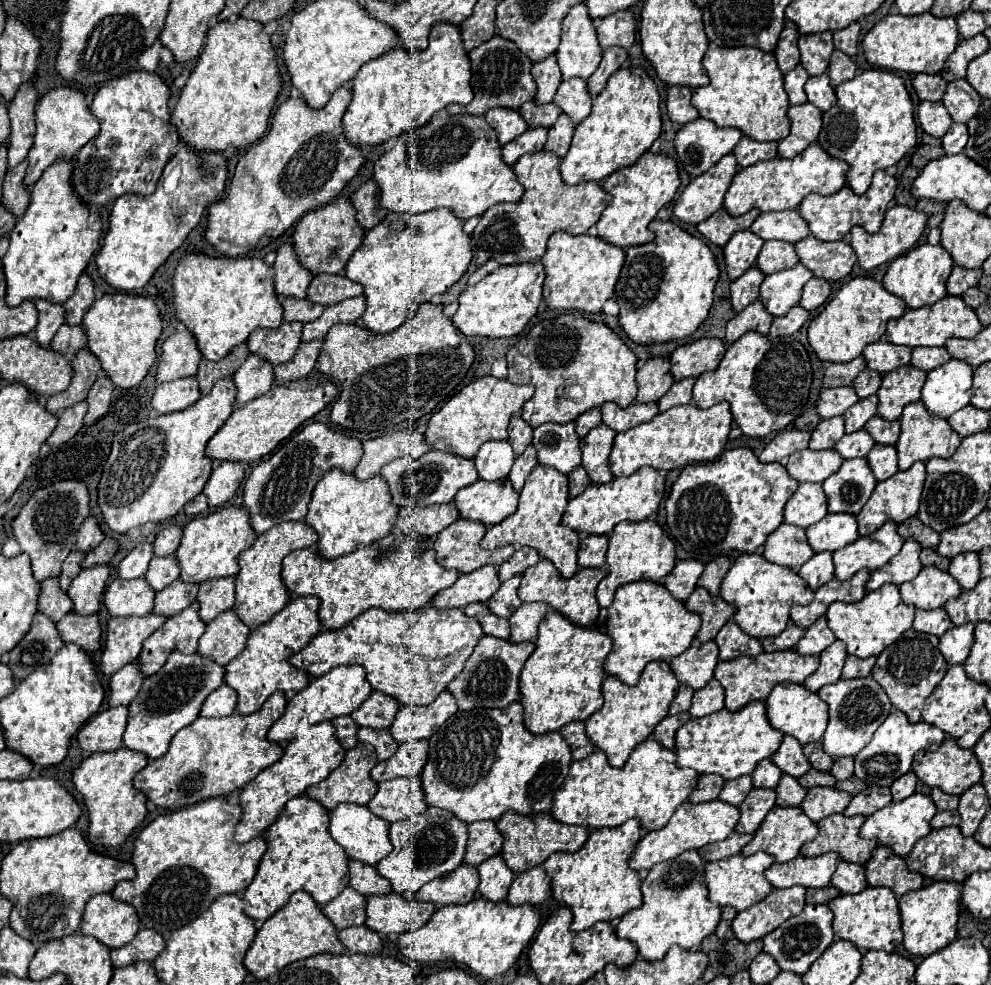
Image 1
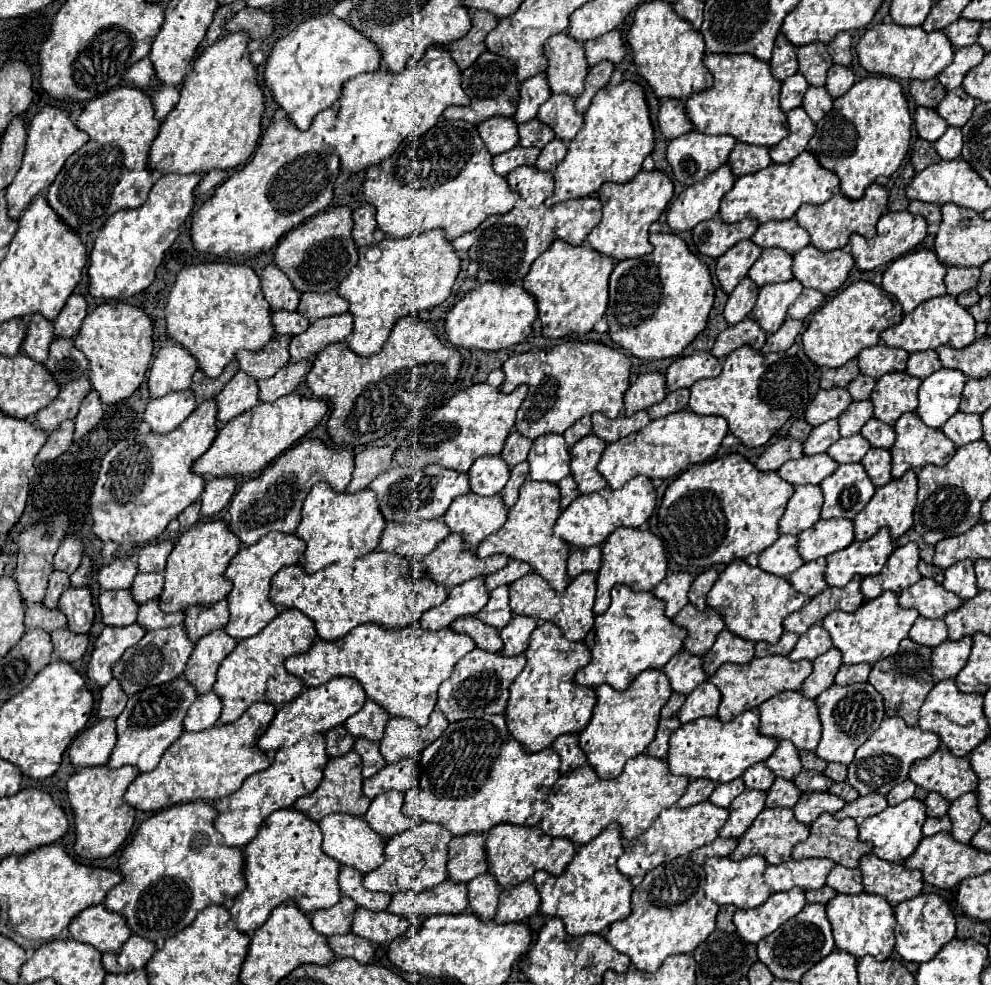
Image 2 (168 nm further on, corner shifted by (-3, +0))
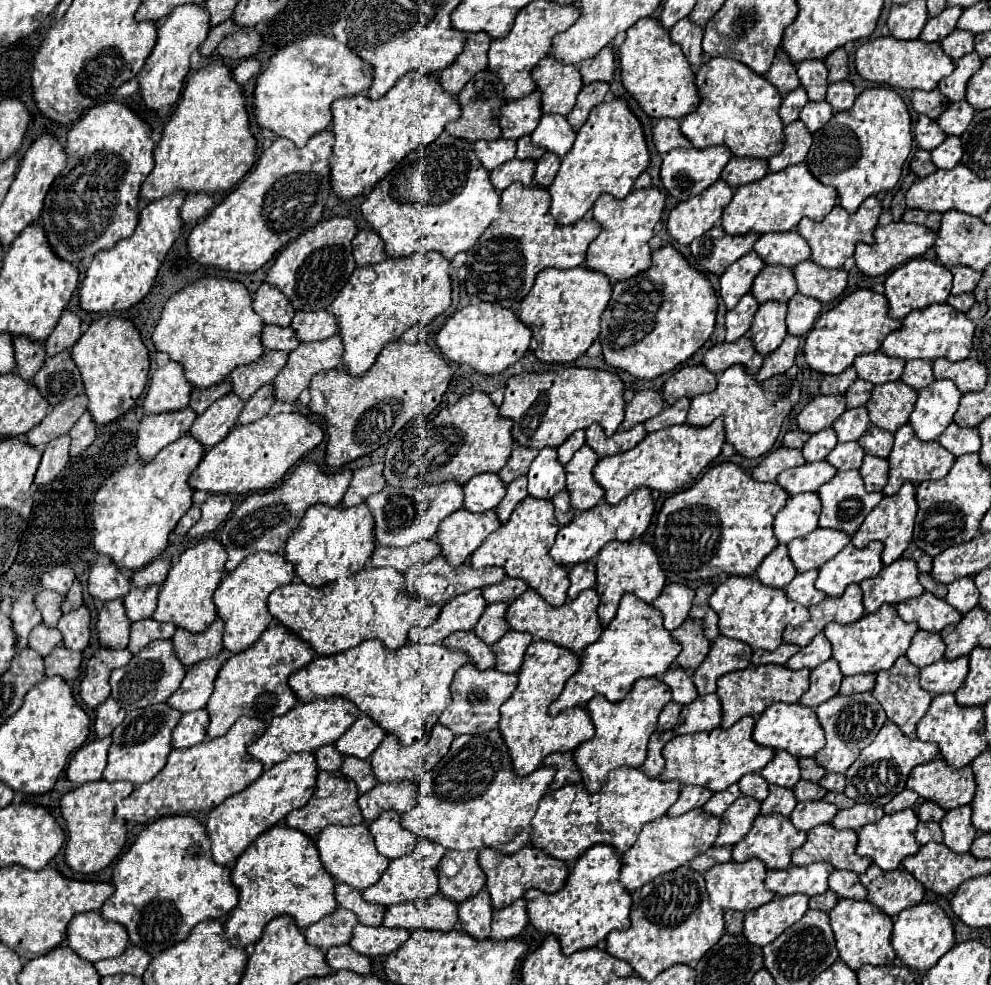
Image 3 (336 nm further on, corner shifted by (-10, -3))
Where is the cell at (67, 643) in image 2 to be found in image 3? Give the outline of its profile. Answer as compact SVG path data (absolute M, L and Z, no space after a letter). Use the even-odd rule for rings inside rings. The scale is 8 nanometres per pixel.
M55 647L51 655L43 659L45 663L45 677L63 677L65 681L71 681L79 675L79 665L81 665L81 653L69 651L65 647Z

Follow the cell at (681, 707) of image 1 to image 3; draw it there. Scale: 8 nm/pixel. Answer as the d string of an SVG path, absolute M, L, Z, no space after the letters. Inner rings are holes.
M667 703L665 709L663 709L661 715L659 715L659 725L661 725L661 729L657 727L657 731L659 731L659 733L671 731L671 729L675 727L675 723L677 723L679 713L681 713L681 705L679 705L679 703Z

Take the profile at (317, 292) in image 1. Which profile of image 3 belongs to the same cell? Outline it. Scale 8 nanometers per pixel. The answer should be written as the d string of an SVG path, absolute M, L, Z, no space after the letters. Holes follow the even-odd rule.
M297 311L291 321L291 329L299 343L311 343L335 335L339 329L335 323L335 317L327 311Z

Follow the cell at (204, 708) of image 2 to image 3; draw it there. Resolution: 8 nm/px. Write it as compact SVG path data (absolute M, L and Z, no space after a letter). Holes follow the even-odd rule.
M199 709L193 711L189 715L183 715L177 723L177 727L173 729L173 737L171 737L171 747L173 749L189 749L191 745L197 745L201 741L205 741L209 719L207 719L207 711Z

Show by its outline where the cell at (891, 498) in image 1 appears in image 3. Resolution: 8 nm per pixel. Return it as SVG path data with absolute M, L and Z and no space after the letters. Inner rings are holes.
M903 483L897 495L891 497L883 497L881 503L867 515L867 519L863 521L863 525L859 527L859 531L851 537L851 543L855 547L865 547L871 541L881 541L885 545L883 553L881 553L881 561L885 565L889 565L891 561L897 561L901 557L901 553L907 549L911 537L913 537L913 523L915 523L915 515L917 515L917 501L915 501L915 485L913 483Z

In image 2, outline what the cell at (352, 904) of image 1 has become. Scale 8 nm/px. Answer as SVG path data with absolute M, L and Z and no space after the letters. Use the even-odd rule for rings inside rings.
M342 896L336 906L326 908L326 910L316 910L312 914L312 926L316 928L316 932L320 932L324 936L348 934L354 912L356 912L356 904L352 904L352 900L348 900L348 896Z

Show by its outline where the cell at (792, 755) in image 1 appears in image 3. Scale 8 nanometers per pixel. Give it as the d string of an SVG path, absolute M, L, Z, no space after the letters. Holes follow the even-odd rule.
M777 751L775 757L761 769L761 775L767 779L767 783L787 789L791 789L801 779L799 773L801 769L797 759L793 755L787 755L787 751Z

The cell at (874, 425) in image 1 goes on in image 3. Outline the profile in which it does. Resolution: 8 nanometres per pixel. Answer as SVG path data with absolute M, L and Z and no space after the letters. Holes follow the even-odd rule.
M869 425L865 435L861 435L857 441L867 455L875 455L875 457L883 457L883 459L889 457L891 447L893 447L893 435L875 425Z

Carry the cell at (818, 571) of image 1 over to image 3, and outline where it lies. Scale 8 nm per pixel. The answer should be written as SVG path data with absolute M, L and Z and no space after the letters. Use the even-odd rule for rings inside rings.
M817 569L805 571L805 573L797 573L795 579L785 587L785 595L791 601L801 603L803 607L817 605L821 599L825 599L825 595L815 589L815 579L817 579Z

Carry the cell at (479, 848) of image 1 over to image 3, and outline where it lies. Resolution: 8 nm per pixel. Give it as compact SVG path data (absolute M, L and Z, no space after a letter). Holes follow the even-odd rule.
M447 851L439 863L439 893L453 903L475 897L485 887L477 851Z

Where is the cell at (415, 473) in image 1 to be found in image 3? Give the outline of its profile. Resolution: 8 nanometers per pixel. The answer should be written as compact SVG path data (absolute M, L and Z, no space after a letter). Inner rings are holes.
M441 483L423 489L399 489L385 487L383 491L367 499L367 507L373 513L373 533L379 545L407 547L411 543L431 539L439 523L453 511L463 507L463 487L459 483Z

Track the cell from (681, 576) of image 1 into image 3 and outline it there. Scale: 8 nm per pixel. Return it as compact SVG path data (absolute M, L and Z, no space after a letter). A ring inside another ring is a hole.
M669 583L663 587L663 593L651 603L655 609L663 615L663 627L667 631L677 629L685 619L693 605L695 591L681 585L681 583Z

